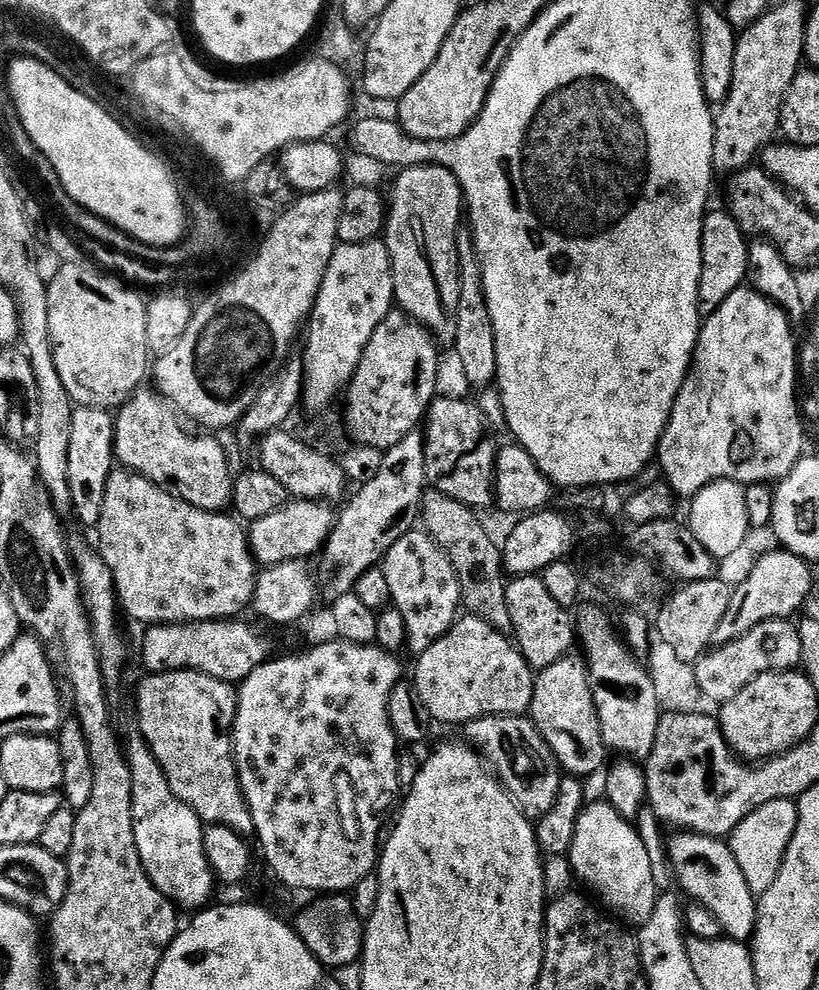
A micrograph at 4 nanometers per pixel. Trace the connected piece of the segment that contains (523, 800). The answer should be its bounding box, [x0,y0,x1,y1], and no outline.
[462,716,562,818]

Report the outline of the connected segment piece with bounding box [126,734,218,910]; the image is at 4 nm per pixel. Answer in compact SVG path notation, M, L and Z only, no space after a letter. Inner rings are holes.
M133 736L132 741L127 741L126 755L132 779L134 842L138 842L142 866L150 882L154 882L167 900L181 909L203 909L218 888L216 875L206 858L206 846L202 844L206 825L178 794L174 794L174 790L170 790L170 782L166 782L166 774L144 743L143 736Z

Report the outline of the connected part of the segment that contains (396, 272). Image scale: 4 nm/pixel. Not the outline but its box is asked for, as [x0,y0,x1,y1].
[382,164,465,345]

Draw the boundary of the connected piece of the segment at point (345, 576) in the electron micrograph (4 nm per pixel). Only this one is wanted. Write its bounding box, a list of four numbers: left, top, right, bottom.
[322,430,426,594]

